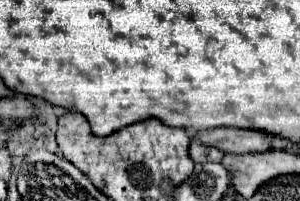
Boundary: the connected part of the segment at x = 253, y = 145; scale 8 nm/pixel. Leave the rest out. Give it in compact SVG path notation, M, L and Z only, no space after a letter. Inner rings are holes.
M215 128L207 132L199 132L201 142L213 144L229 154L251 154L271 150L273 136L263 130L247 130L247 128Z

